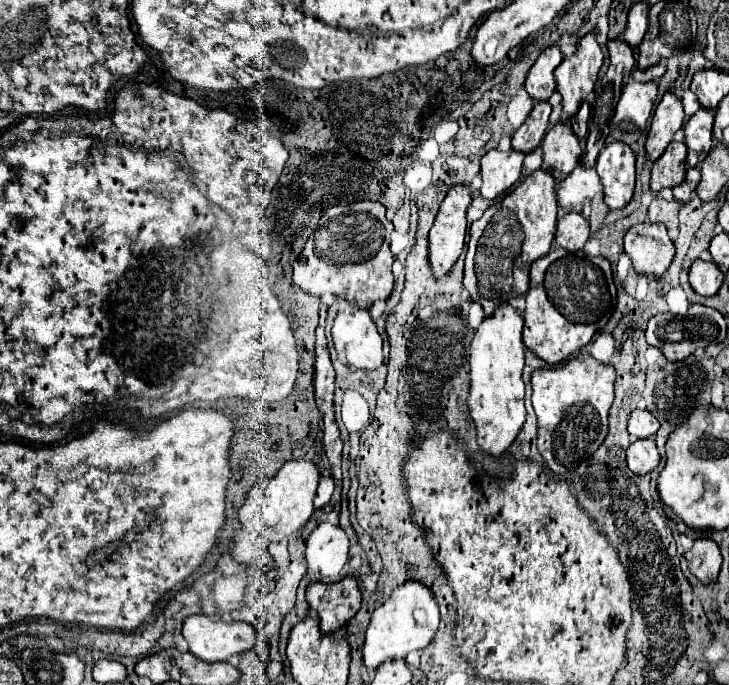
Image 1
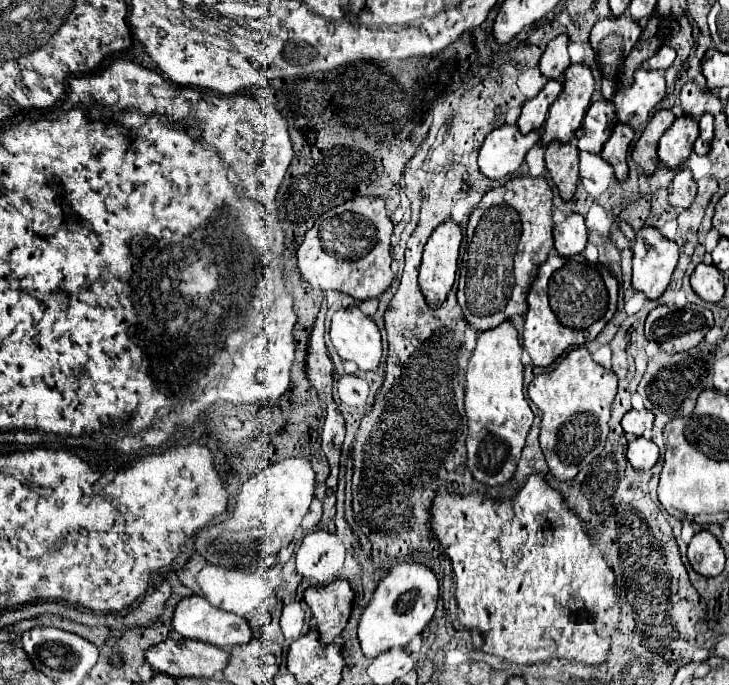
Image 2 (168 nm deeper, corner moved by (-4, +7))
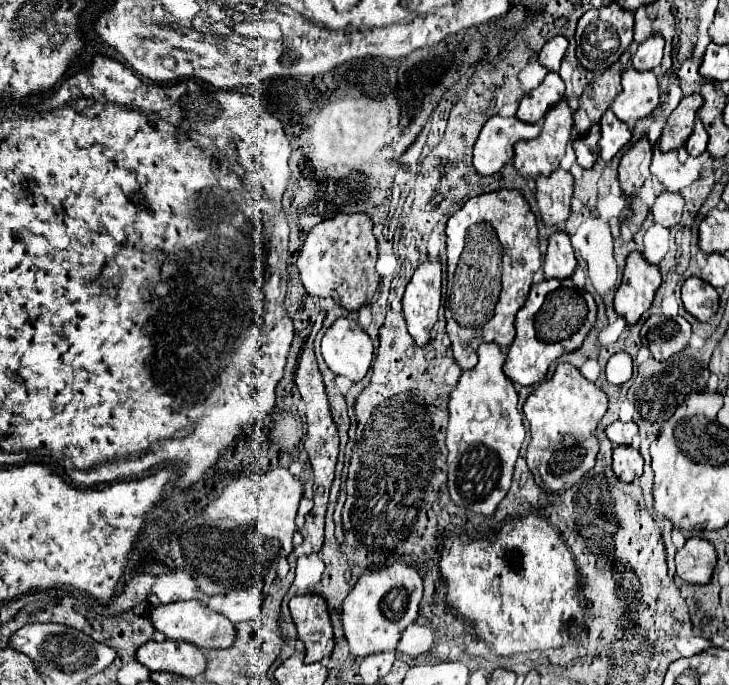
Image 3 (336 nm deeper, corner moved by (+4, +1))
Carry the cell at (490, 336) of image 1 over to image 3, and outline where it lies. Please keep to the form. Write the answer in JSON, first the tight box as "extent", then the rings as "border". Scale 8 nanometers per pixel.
{"extent":[447,342,525,514],"border":[[[495,342],[481,344],[479,362],[473,370],[465,370],[449,398],[447,426],[447,474],[451,500],[479,514],[493,514],[505,498],[519,448],[525,440],[525,426],[517,410],[517,390],[503,372],[505,352]]]}

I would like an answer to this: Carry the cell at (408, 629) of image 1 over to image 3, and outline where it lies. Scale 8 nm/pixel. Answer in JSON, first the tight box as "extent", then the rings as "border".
{"extent":[343,564,423,656],"border":[[[393,564],[383,570],[367,572],[359,578],[355,588],[343,602],[343,628],[351,654],[369,656],[377,652],[395,652],[401,632],[419,616],[419,602],[423,596],[423,578],[405,564]]]}

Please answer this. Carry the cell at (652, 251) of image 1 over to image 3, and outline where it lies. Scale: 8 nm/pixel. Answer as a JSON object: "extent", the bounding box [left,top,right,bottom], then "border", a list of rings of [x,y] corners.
{"extent":[615,252,661,324],"border":[[[641,252],[627,256],[621,286],[615,292],[615,312],[635,324],[651,308],[653,296],[661,286],[661,268],[649,264]]]}

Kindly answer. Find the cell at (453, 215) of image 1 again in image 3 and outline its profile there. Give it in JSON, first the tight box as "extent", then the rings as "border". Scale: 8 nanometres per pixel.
{"extent":[403,260,441,346],"border":[[[425,260],[415,268],[403,296],[403,314],[407,330],[419,346],[429,342],[431,328],[437,322],[441,304],[441,260]]]}

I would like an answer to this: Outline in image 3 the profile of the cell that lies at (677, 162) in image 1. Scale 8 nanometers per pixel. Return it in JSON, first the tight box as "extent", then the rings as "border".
{"extent":[659,94,701,152],"border":[[[691,94],[685,96],[679,106],[671,112],[661,140],[659,140],[659,150],[661,152],[671,152],[671,150],[679,150],[685,146],[689,134],[693,132],[693,120],[695,120],[695,112],[701,106],[701,96],[699,94]]]}

